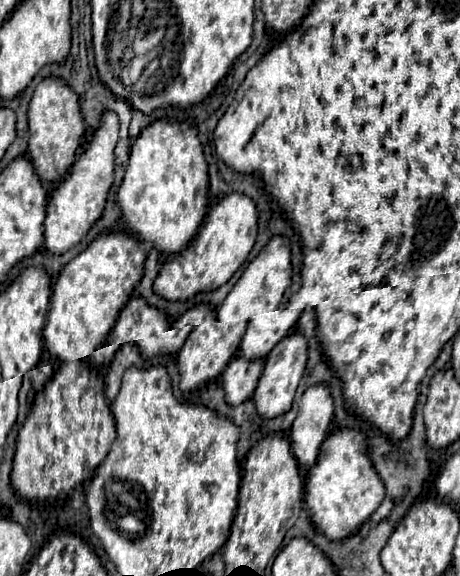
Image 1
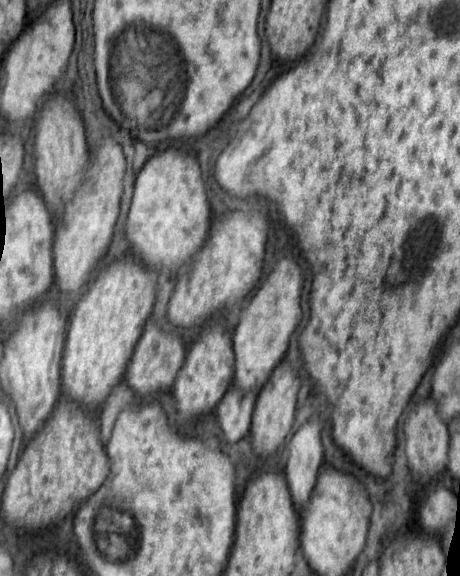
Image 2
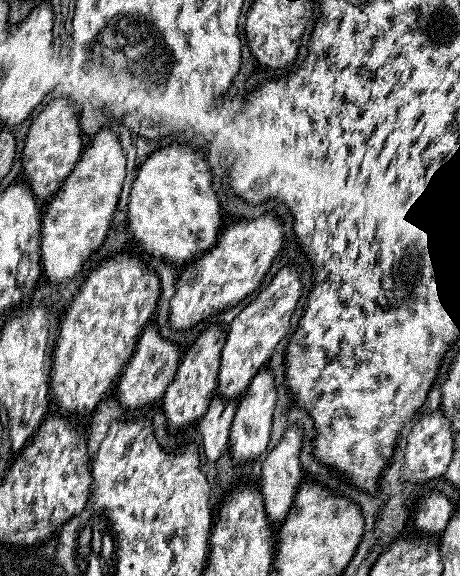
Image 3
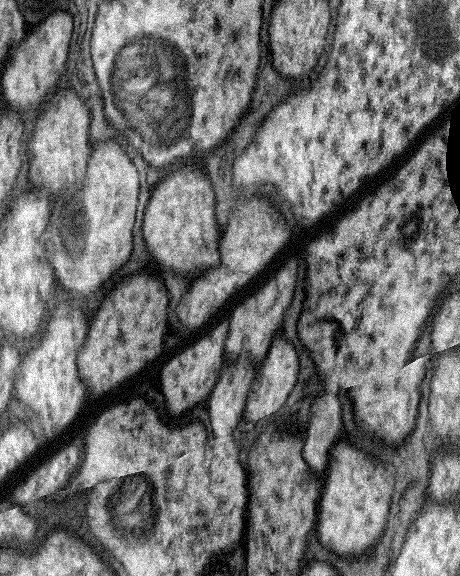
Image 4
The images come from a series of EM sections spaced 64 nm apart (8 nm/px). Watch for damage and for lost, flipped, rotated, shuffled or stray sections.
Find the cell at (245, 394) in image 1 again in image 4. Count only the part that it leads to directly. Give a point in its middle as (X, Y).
(226, 405)

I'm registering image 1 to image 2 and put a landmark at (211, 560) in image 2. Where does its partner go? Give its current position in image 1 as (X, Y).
(216, 525)

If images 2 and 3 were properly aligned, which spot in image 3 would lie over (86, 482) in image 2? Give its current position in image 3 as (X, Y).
(70, 505)

